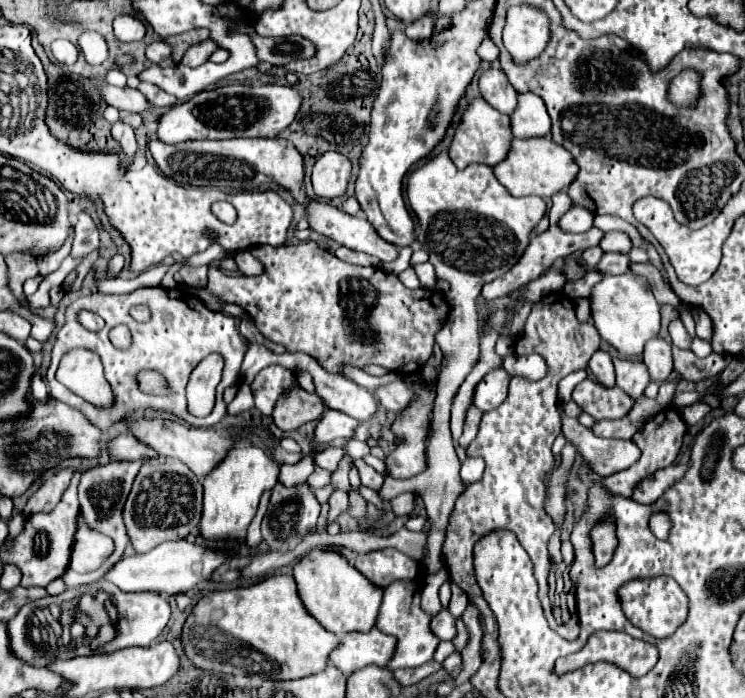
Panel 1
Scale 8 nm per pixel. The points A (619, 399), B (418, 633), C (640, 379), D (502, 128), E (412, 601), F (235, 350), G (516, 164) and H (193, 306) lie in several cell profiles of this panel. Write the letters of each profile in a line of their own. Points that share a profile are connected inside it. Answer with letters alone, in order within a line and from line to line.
A
B E
C
D
F H
G

